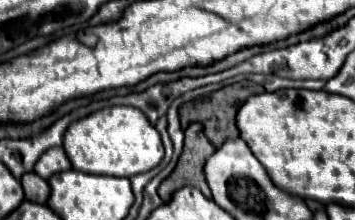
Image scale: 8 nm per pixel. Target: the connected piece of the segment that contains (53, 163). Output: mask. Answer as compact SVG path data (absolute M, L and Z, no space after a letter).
M51 147L51 151L45 151L33 167L33 171L37 175L43 175L43 179L49 179L53 173L61 173L67 169L71 169L71 163L69 163L63 147Z

